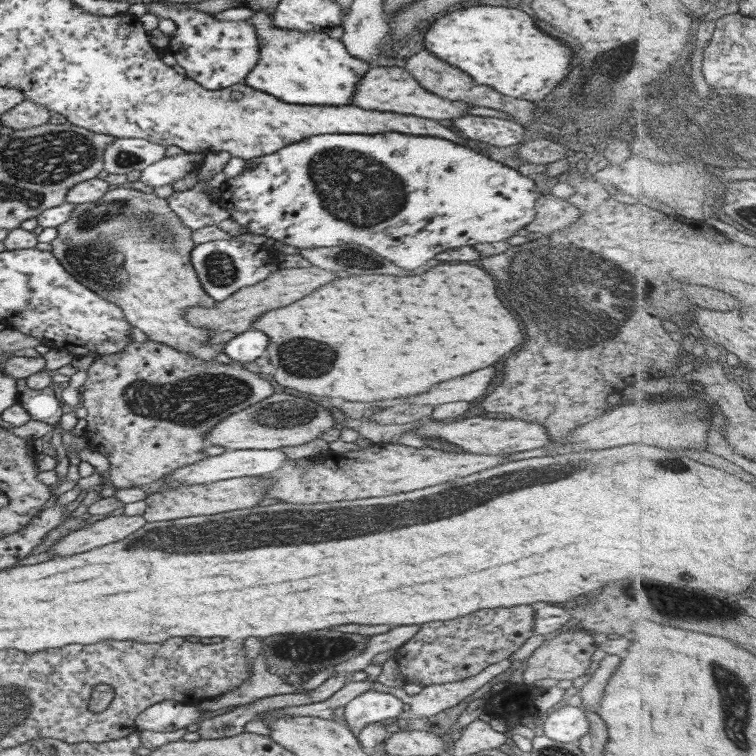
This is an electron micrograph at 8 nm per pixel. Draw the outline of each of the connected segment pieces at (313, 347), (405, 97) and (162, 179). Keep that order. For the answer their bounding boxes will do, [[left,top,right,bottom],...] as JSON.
[[250,264,523,402],[351,65,472,120],[139,151,204,188]]

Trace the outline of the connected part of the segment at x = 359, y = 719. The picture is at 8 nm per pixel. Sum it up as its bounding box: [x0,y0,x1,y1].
[343,690,404,735]

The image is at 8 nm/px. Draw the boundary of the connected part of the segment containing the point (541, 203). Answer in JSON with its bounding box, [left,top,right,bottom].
[523,194,581,236]

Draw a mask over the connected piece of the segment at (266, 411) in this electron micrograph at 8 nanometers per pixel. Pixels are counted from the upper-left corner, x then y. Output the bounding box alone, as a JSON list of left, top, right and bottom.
[203,393,334,450]

